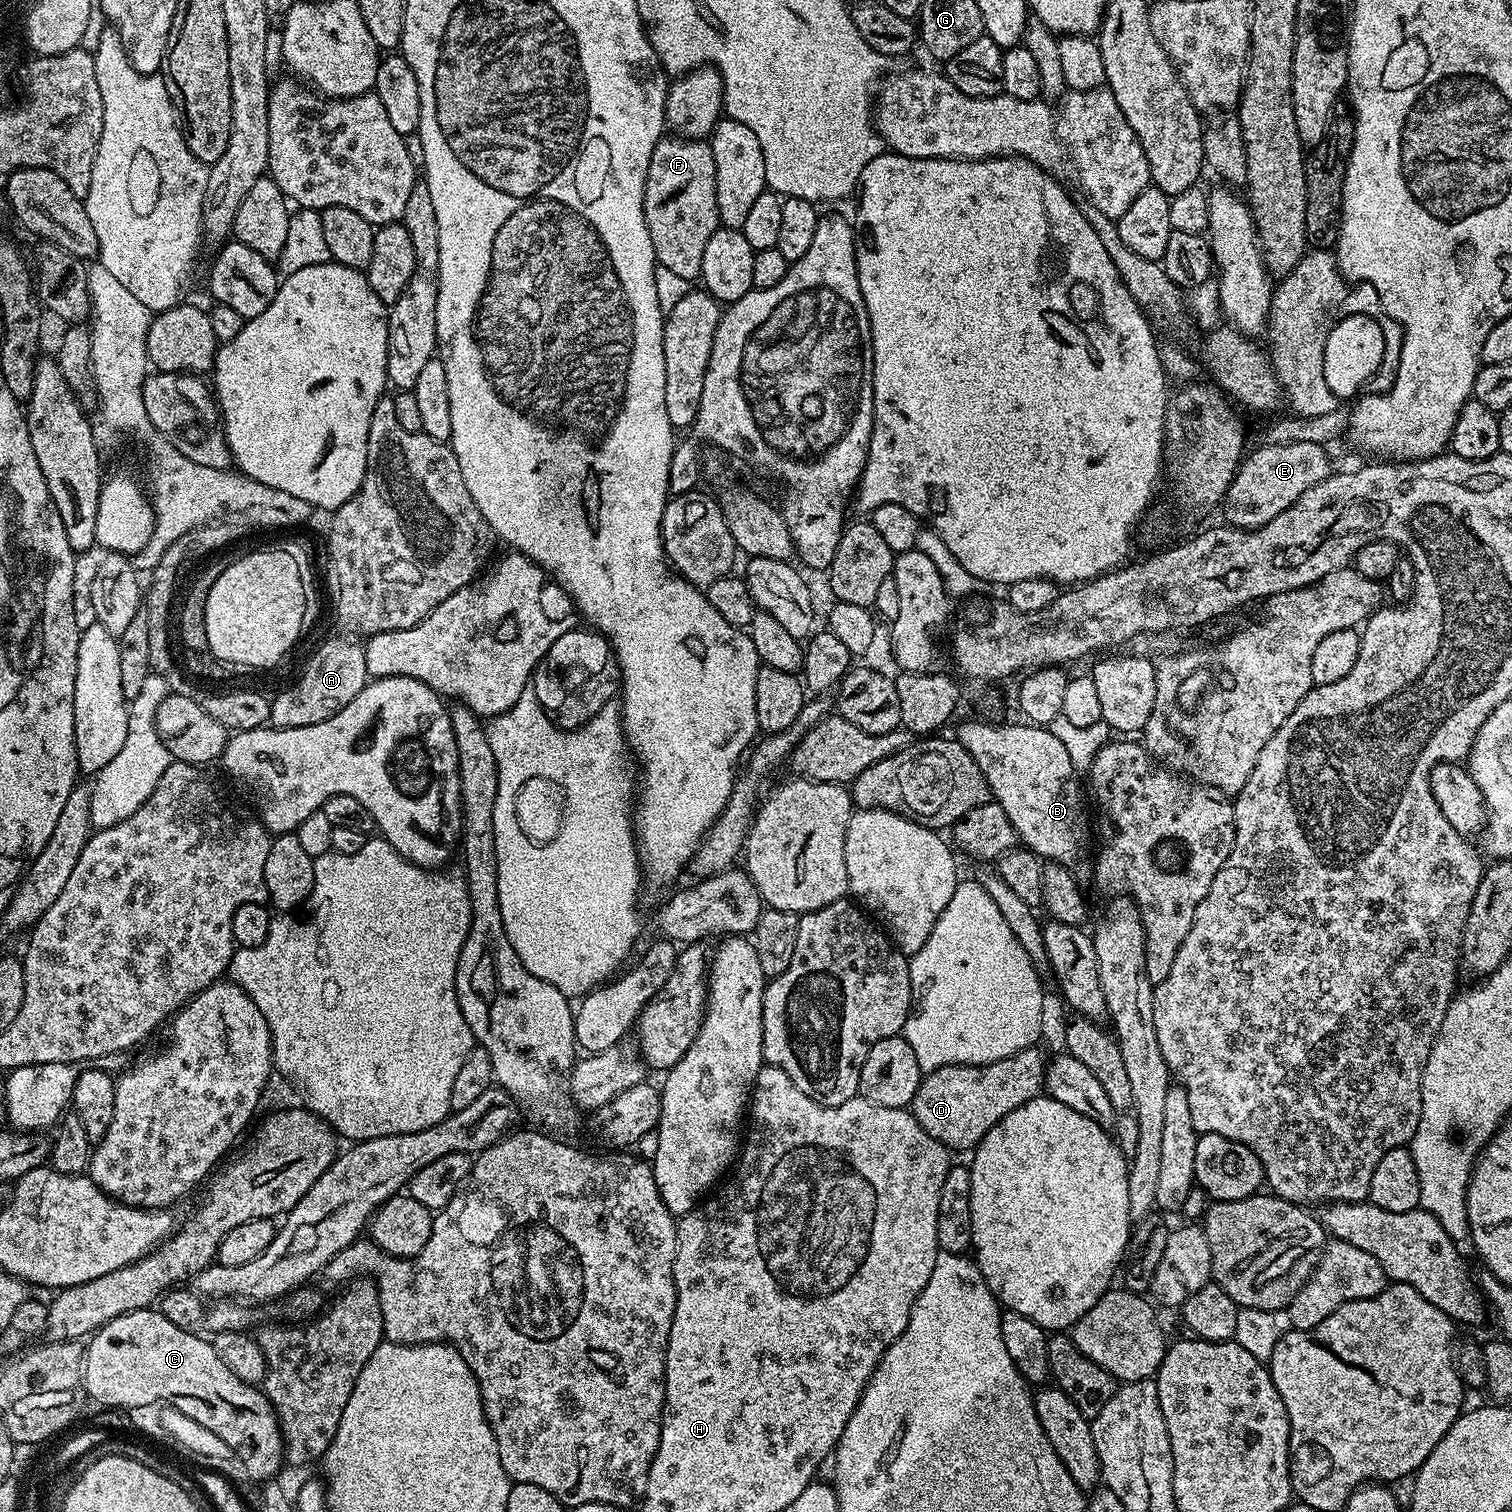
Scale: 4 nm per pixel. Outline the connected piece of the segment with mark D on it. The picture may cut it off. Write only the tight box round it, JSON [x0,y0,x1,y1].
[910,1046,1046,1153]

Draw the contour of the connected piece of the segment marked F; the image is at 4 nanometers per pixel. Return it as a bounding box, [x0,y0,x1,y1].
[644,134,721,281]

